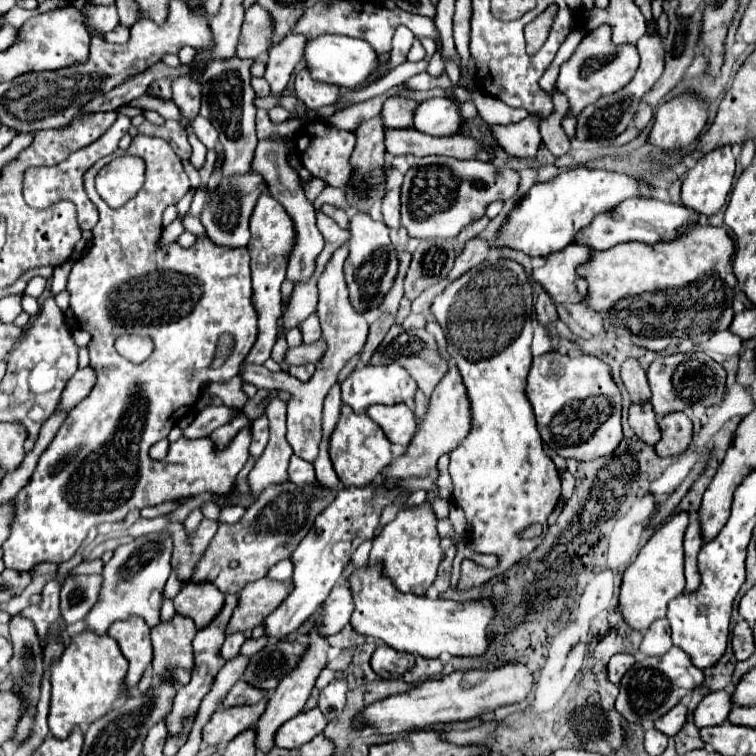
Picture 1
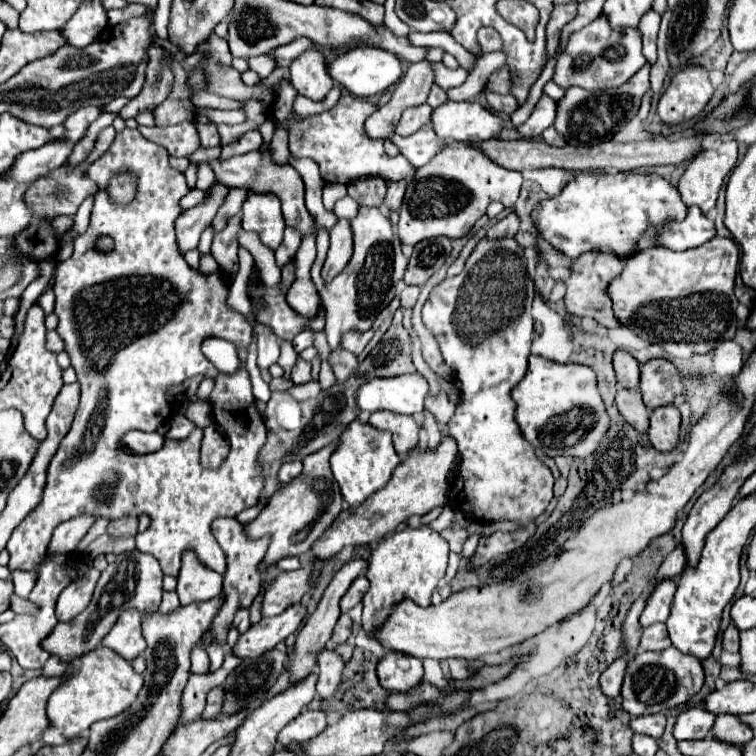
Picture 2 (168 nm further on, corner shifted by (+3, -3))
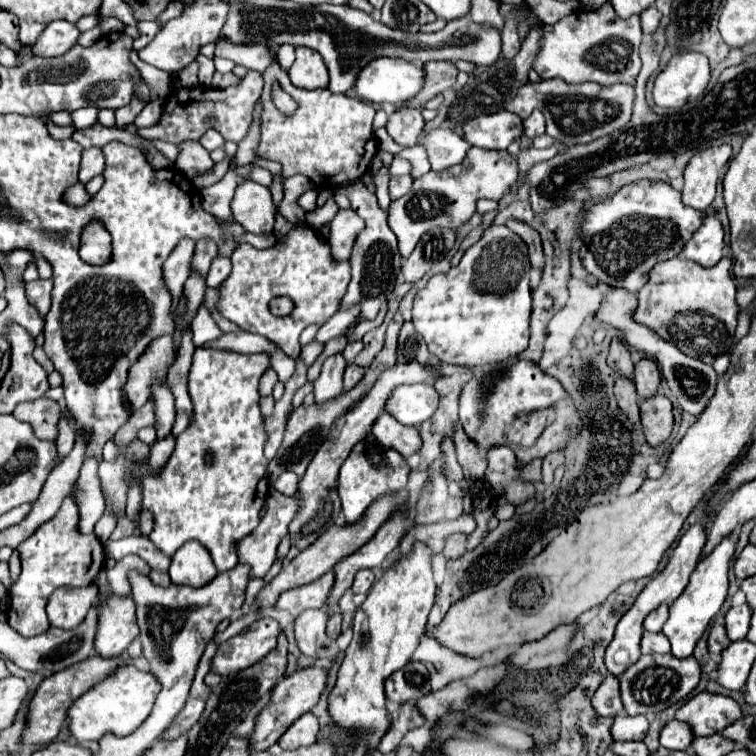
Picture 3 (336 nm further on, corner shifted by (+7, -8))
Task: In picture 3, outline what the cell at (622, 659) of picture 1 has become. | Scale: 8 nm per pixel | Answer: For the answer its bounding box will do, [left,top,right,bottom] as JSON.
[593,674,623,716]

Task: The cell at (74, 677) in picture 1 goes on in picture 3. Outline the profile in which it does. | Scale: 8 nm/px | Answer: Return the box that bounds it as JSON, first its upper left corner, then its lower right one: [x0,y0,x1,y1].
[67,664,161,742]

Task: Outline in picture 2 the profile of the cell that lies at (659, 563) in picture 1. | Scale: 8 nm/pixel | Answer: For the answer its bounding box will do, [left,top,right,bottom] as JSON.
[639,579,675,627]

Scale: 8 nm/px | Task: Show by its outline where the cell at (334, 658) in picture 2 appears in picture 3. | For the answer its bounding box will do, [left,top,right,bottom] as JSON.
[295,610,339,670]

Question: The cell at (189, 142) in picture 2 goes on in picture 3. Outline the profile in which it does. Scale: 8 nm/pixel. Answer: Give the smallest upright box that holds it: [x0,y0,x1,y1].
[139,72,263,144]

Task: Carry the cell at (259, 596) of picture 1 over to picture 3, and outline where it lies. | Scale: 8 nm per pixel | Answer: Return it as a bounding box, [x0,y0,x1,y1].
[275,572,333,618]

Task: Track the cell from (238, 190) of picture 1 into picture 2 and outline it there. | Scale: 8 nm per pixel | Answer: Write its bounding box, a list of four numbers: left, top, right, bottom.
[211,215,241,277]

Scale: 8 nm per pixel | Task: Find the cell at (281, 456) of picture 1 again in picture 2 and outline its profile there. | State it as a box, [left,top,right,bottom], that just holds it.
[277,341,297,377]

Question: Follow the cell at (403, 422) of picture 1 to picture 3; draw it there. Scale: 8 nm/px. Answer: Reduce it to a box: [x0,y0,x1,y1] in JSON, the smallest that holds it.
[371,412,421,458]

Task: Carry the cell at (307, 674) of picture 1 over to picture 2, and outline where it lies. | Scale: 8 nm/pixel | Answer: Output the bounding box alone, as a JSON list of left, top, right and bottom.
[289,559,369,681]

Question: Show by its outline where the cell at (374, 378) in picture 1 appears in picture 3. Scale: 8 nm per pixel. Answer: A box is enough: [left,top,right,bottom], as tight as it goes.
[385,382,439,426]

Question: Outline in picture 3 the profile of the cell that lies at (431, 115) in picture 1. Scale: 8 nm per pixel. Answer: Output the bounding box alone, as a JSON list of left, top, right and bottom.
[455,110,523,150]

